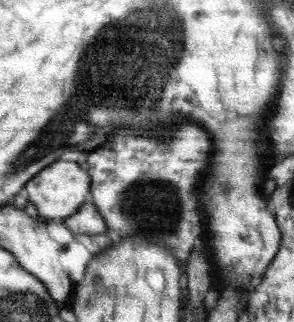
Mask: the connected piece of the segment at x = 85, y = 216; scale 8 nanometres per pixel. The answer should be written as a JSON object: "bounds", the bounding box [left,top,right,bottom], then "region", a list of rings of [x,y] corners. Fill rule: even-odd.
{"bounds":[66,199,110,237],"region":[[[92,199],[84,203],[76,215],[67,218],[66,224],[76,237],[78,235],[102,235],[110,233],[107,219]]]}

